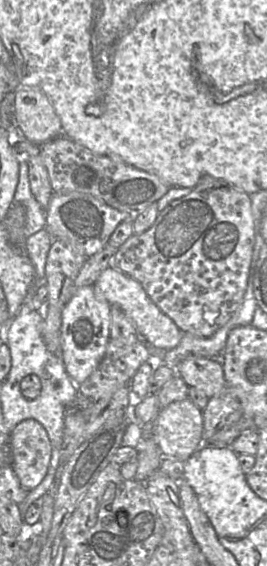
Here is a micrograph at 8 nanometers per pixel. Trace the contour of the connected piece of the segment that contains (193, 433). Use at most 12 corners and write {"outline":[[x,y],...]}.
{"outline":[[191,400],[162,408],[154,439],[185,461],[203,444],[203,410]]}

